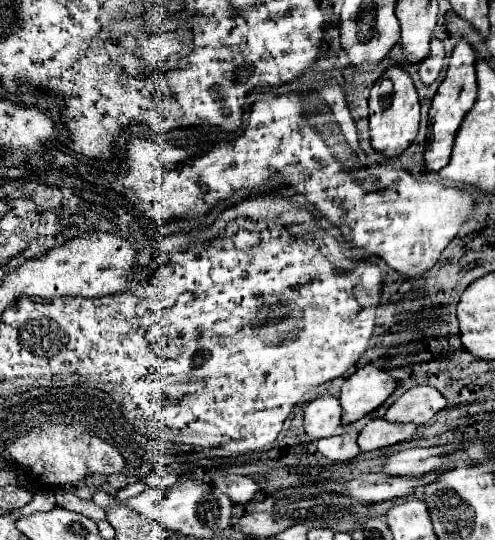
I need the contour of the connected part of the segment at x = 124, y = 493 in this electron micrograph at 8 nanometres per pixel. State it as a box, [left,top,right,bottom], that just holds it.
[116,480,146,502]

